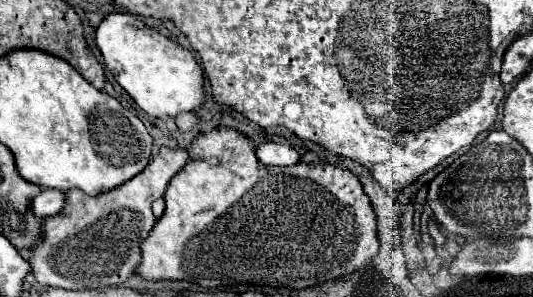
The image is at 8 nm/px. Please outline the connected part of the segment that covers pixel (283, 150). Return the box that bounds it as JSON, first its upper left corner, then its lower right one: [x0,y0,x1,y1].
[257,143,301,167]

